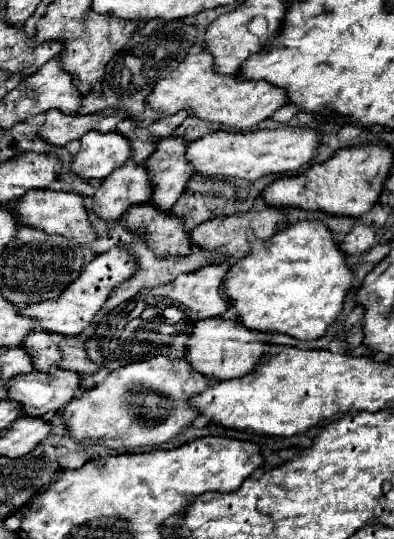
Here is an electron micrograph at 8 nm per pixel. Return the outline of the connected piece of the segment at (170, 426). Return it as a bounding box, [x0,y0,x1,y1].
[63,356,211,448]

